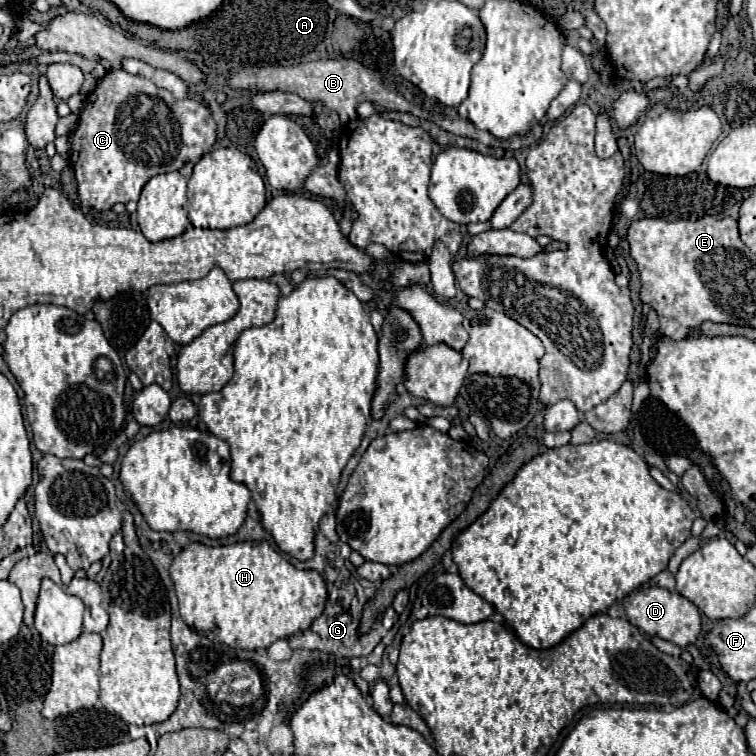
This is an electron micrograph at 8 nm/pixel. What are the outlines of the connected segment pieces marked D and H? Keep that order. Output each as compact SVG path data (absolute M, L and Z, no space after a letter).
M649 585L639 589L631 601L627 601L625 605L625 613L629 617L629 621L639 627L643 633L647 635L655 635L661 637L665 641L671 641L679 647L687 647L691 643L697 641L699 633L701 633L701 613L695 607L695 603L691 603L689 599L685 599L683 595L675 593L675 591L667 591L661 589L657 585Z
M267 541L223 547L191 543L173 559L171 579L185 623L235 649L267 649L277 639L305 631L327 603L327 585L321 573L295 569Z

